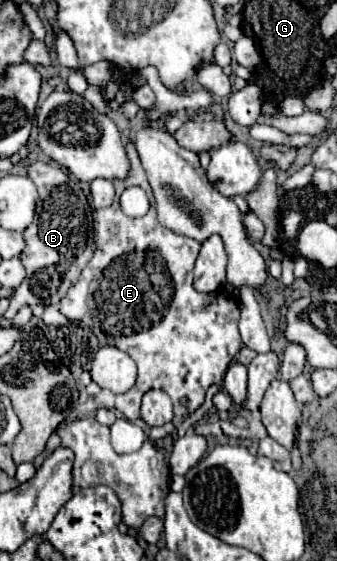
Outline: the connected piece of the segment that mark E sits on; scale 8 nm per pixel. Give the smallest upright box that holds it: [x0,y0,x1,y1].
[58,143,242,421]

